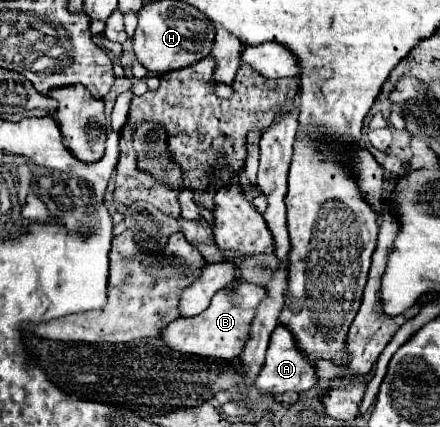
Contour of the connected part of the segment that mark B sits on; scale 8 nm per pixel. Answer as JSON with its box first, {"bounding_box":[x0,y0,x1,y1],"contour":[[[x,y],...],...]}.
{"bounding_box":[163,280,267,360],"contour":[[[239,280],[237,286],[233,288],[221,288],[201,314],[191,318],[181,316],[175,322],[171,322],[163,332],[163,340],[167,346],[181,350],[185,354],[223,358],[223,360],[239,358],[239,354],[245,348],[245,342],[249,340],[249,330],[255,318],[255,310],[265,298],[267,298],[267,290],[263,286]]]}

